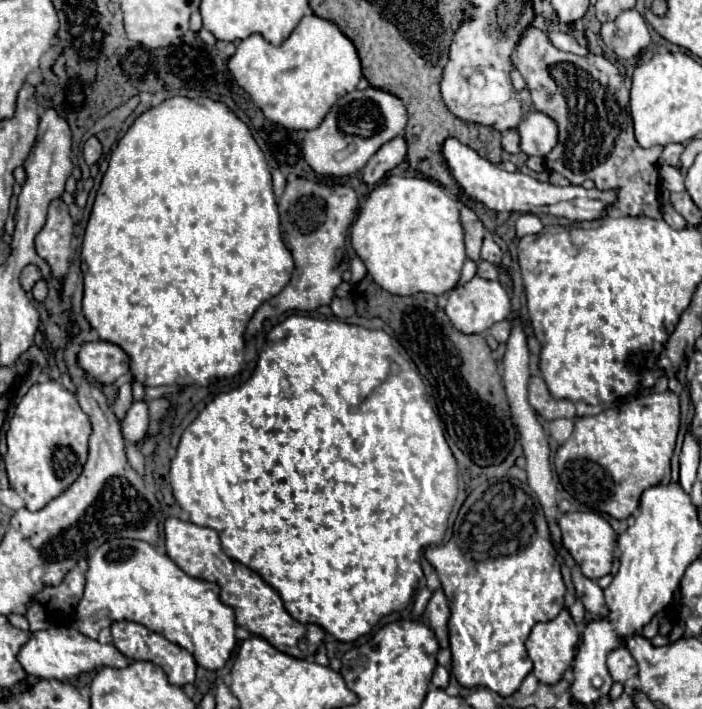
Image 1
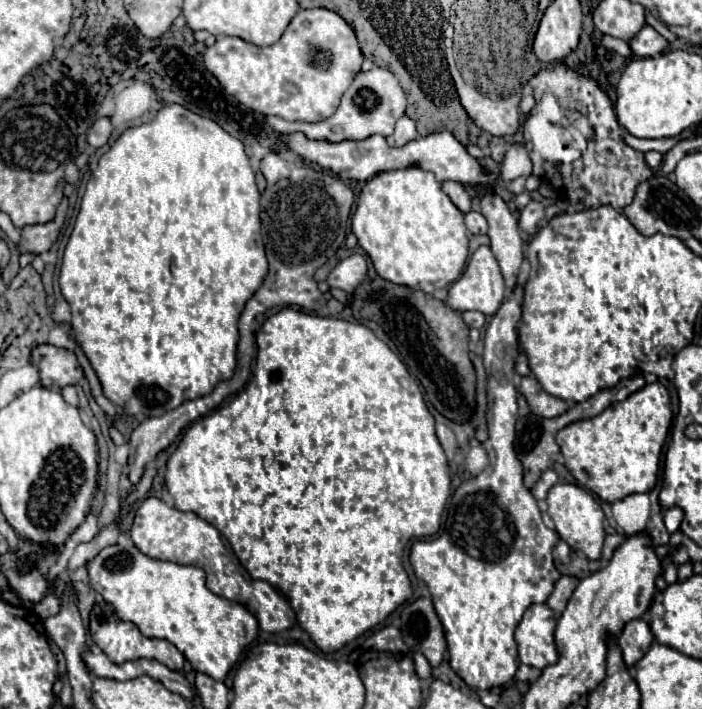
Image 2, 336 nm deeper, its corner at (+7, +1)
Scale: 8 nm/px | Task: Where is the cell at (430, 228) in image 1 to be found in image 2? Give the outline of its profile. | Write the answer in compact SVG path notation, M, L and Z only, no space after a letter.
M419 167L385 171L369 179L357 199L351 229L381 279L425 293L459 279L469 253L463 213L443 193L435 175Z

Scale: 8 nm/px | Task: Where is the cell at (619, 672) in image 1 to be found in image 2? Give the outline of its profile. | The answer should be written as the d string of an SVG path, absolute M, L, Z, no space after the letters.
M633 619L623 627L623 633L619 635L617 643L621 647L625 665L633 667L649 651L653 643L653 633L643 619Z

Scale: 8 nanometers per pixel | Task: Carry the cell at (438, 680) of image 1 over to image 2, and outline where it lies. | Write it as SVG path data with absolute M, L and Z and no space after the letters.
M413 653L413 661L415 661L415 673L421 677L421 679L429 679L431 677L431 665L427 663L427 659L421 655L421 653Z

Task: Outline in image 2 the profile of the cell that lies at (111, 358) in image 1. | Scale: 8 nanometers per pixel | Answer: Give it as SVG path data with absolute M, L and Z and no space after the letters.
M39 345L33 351L31 361L39 367L43 387L59 389L65 385L77 385L83 379L83 369L79 367L75 353L69 349Z

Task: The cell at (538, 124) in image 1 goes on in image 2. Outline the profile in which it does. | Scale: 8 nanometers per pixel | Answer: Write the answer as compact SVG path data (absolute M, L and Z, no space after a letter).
M523 143L509 145L505 159L501 163L501 179L513 195L525 189L525 179L531 175L531 169L533 169L533 163L529 159L525 145Z

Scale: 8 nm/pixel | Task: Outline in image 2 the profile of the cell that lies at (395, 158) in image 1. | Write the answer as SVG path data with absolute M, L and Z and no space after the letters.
M403 115L403 117L397 121L397 125L395 125L395 133L393 133L387 141L389 141L391 147L401 147L401 145L413 141L415 137L417 137L415 123L413 123L407 115Z

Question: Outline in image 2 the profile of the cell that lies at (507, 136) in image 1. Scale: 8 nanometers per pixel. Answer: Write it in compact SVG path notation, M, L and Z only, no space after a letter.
M491 137L491 145L489 145L489 153L495 161L501 161L503 155L507 151L507 141L503 137Z

